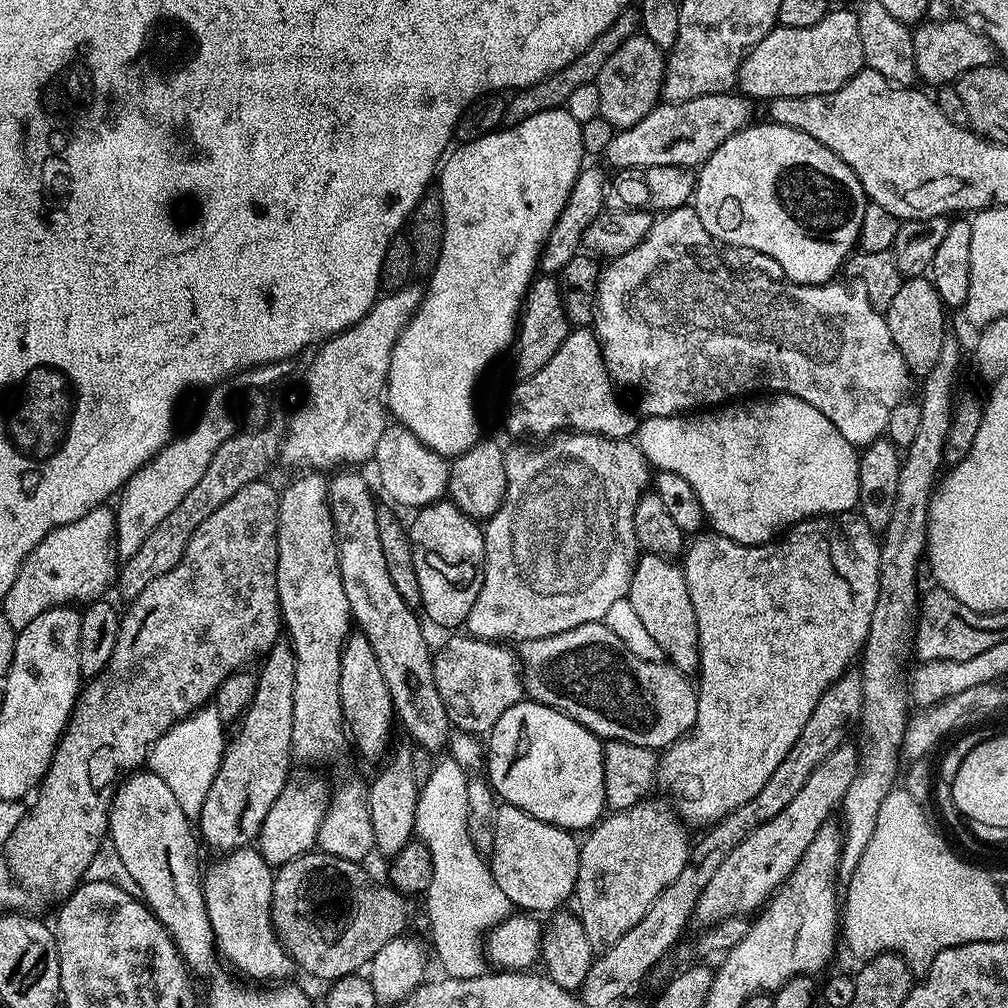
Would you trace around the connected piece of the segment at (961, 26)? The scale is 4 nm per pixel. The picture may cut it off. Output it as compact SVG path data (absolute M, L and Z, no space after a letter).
M959 18L951 19L929 19L921 23L912 33L916 75L921 81L924 79L926 83L934 84L933 86L951 85L959 80L964 72L981 68L993 63L994 60L994 49L990 38L986 38Z

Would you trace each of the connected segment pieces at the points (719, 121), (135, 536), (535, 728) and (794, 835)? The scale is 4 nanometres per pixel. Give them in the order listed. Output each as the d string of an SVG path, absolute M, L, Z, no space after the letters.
M723 92L657 104L642 122L619 129L602 155L602 160L615 170L649 168L650 166L678 166L699 169L710 154L734 134L753 123L753 101L743 94Z
M221 382L212 385L203 393L204 401L200 404L200 413L189 432L173 435L167 446L157 456L153 456L147 464L143 464L128 479L119 493L120 505L115 505L116 514L116 550L121 557L127 558L146 542L146 538L190 494L190 489L206 474L206 466L210 466L210 458L230 438L238 428L232 421L232 412L228 409L228 395L231 394L231 383Z
M527 698L521 699L520 703L510 706L510 710L506 710L506 714L502 714L502 718L498 718L498 722L492 727L492 731L486 740L486 773L487 772L487 783L503 803L512 804L515 808L520 808L526 814L530 814L534 818L538 818L547 824L553 824L559 828L567 828L569 830L577 830L576 828L588 830L605 815L604 744L600 737L596 736L590 730L586 730L586 726L574 722L574 718L570 718L566 714L562 714L550 706L540 704L537 700L529 700Z
M848 742L841 744L818 765L814 774L810 774L810 778L806 778L806 786L802 786L802 790L798 790L798 795L791 800L790 806L786 806L786 810L782 810L782 814L778 814L774 818L770 818L770 822L758 826L754 830L754 834L750 834L750 838L746 838L738 846L734 846L734 850L730 850L730 854L724 859L722 866L718 866L718 870L714 870L714 878L710 878L710 882L706 882L706 886L700 892L694 911L696 920L700 919L702 925L709 926L731 916L747 917L748 912L754 908L756 908L755 910L761 909L768 902L773 893L788 879L794 866L798 866L800 856L814 838L814 834L831 817L828 815L835 808L837 811L841 807L846 790L852 784L858 767L857 749L853 745L851 748L850 744Z

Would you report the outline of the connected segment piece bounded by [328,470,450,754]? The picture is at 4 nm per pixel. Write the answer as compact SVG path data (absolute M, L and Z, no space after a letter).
M340 470L333 475L337 475L336 477L328 480L328 505L336 535L342 590L346 590L346 602L350 602L355 627L364 633L364 637L374 650L374 658L378 658L378 666L382 666L382 678L386 682L386 690L390 690L392 710L399 727L401 724L408 731L407 739L413 745L436 754L440 752L438 751L440 747L443 749L448 743L450 721L432 677L433 653L428 652L428 644L424 641L424 632L420 629L421 617L409 604L402 602L402 594L398 594L394 582L390 582L390 573L386 570L386 557L382 554L382 545L378 543L376 521L378 506L376 502L372 502L372 492L368 489L367 482L356 472L359 471Z

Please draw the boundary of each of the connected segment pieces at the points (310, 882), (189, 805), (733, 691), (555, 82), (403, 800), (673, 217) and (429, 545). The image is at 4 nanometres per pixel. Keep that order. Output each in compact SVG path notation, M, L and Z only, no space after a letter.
M321 852L300 855L277 867L272 880L271 920L276 939L284 945L284 951L292 958L297 969L317 976L323 982L331 982L359 973L371 964L374 954L386 946L395 936L403 936L406 926L416 914L411 897L397 891L391 885L372 882L359 861L340 859Z
M207 704L172 725L148 752L146 764L149 771L158 774L166 786L170 787L183 812L190 818L199 817L207 791L217 776L226 747L224 728L225 721L215 705Z
M815 518L794 524L783 533L782 538L773 538L764 544L739 544L728 537L717 534L701 535L687 545L682 556L682 567L686 578L686 590L690 590L690 602L694 602L694 618L698 618L698 646L700 647L700 666L698 677L698 714L696 725L686 736L681 736L663 749L656 766L656 784L670 799L671 807L685 825L704 824L711 826L730 810L742 806L742 802L750 802L762 786L778 770L778 762L790 754L790 746L798 742L798 734L802 734L802 726L806 726L810 714L814 714L814 706L822 698L822 694L838 677L849 671L848 664L861 655L864 643L870 630L870 614L874 614L874 602L878 602L878 554L880 541L877 533L864 524L860 518Z
M630 7L622 14L618 14L618 18L614 23L577 60L570 62L570 66L566 66L561 72L555 72L546 78L542 78L542 82L532 85L531 88L519 89L513 95L516 97L511 97L508 100L507 123L514 125L518 122L526 122L526 118L530 118L534 114L542 114L546 110L565 107L570 94L578 86L595 81L602 70L602 66L606 66L606 61L609 60L610 54L614 54L614 50L618 50L618 46L622 46L622 42L626 42L631 36L637 35L640 31L640 14L635 7Z
M407 743L404 744L398 745L397 748L395 745L387 753L386 759L379 765L380 773L373 778L372 785L369 783L366 788L370 826L376 839L374 848L377 853L380 851L384 858L396 856L402 846L413 843L414 840L418 785L414 782L412 773L412 748Z
M685 206L682 208L675 208L673 212L665 212L659 218L653 219L652 229L646 234L646 238L642 242L638 242L638 246L634 246L634 250L630 250L626 254L619 256L617 260L611 261L601 271L599 281L596 285L596 294L594 297L594 331L597 338L600 339L600 349L604 355L604 362L608 367L608 379L612 381L613 385L617 389L623 390L625 388L628 391L628 396L630 399L636 403L635 411L639 413L641 417L650 416L679 416L681 414L691 413L693 410L691 408L698 408L694 410L700 410L704 407L703 404L708 404L716 396L716 387L720 387L724 392L752 392L756 388L756 384L761 384L764 388L769 388L772 394L788 393L792 396L797 396L803 402L808 402L819 413L824 414L826 418L830 420L841 432L842 437L846 438L848 442L855 446L867 446L875 442L882 436L882 426L887 425L888 415L890 410L894 410L894 406L905 403L906 397L904 396L908 392L908 380L910 381L910 373L906 362L902 358L902 354L898 350L898 346L894 346L894 338L890 338L890 330L888 329L888 321L886 319L885 313L883 311L877 310L872 307L872 303L868 300L867 296L864 295L863 291L857 290L856 292L852 288L847 288L844 284L836 284L837 282L829 282L826 284L793 284L791 282L783 282L784 284L763 284L760 280L739 280L736 276L723 276L720 272L707 272L706 269L700 268L700 264L687 252L684 248L679 248L676 245L676 236L701 236L705 235L704 227L702 222L698 218L695 207Z
M447 498L421 507L415 516L416 521L410 524L410 535L423 615L428 615L434 623L444 628L456 628L459 624L461 627L467 621L474 598L478 598L478 590L484 581L484 534L481 525L462 514L462 510L458 510L458 506Z

